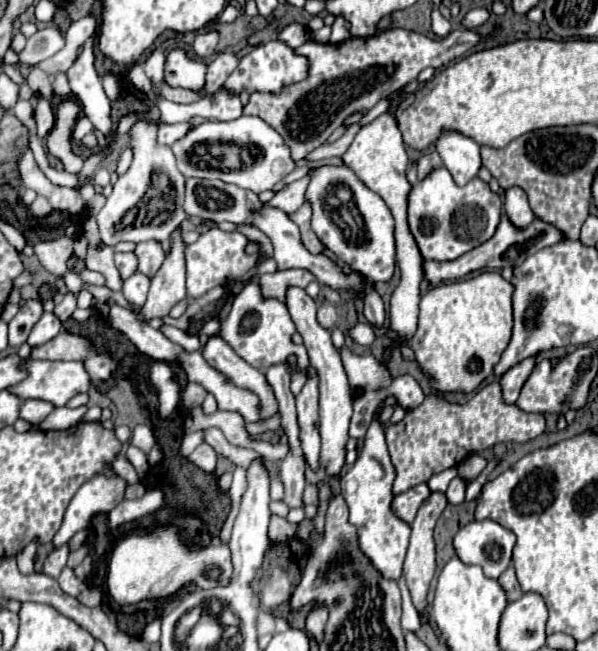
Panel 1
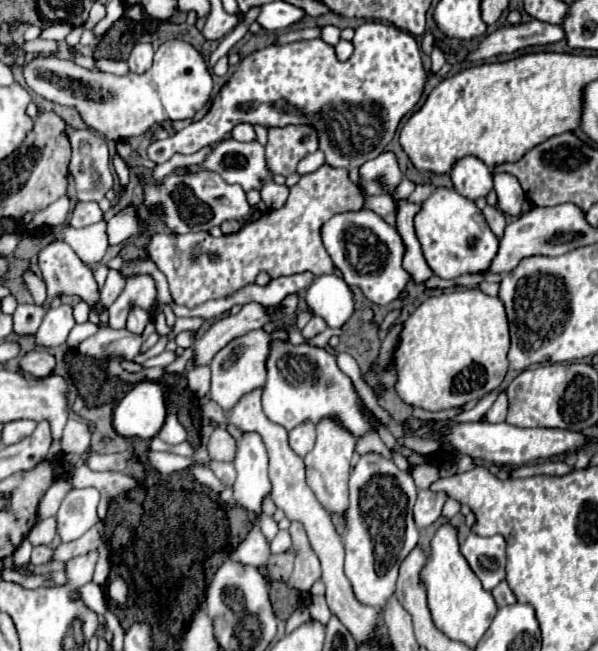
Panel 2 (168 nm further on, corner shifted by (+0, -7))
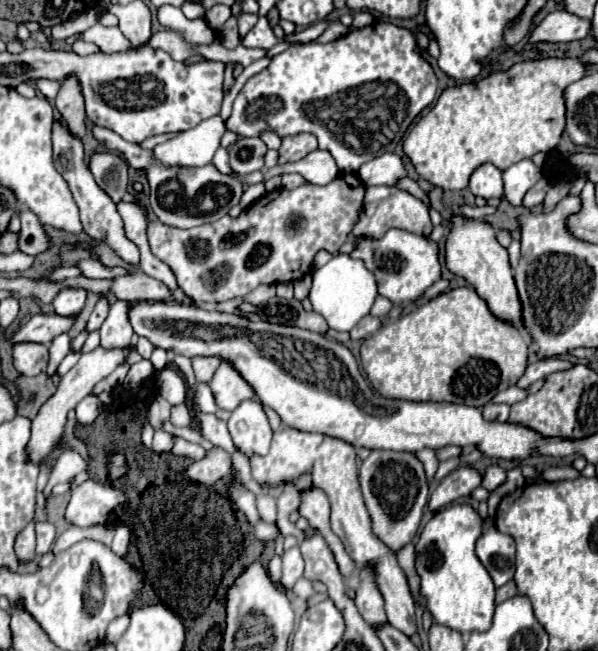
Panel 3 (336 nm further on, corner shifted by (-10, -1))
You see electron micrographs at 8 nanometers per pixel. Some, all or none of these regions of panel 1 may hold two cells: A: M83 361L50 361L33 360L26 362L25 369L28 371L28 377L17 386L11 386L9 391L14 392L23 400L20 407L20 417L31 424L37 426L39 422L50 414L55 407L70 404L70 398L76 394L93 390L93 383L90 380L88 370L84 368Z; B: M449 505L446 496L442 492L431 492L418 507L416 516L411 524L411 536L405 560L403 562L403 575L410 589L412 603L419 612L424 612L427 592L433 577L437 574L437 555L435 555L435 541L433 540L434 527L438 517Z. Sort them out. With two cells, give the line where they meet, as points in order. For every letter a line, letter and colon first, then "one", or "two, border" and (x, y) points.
A: two, border (23, 400), (28, 398), (45, 399), (55, 406)
B: one

